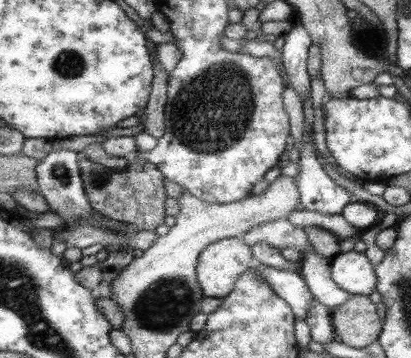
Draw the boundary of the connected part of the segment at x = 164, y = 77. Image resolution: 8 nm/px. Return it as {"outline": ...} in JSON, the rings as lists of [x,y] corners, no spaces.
{"outline":[[[156,58],[153,90],[148,105],[145,107],[145,130],[156,139],[162,139],[166,133],[165,107],[168,101],[169,77],[163,65]]]}

